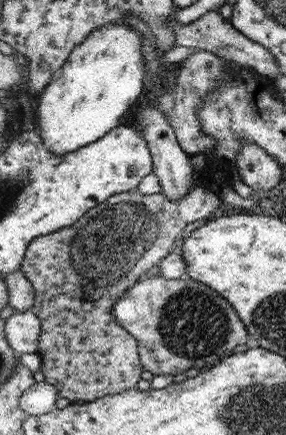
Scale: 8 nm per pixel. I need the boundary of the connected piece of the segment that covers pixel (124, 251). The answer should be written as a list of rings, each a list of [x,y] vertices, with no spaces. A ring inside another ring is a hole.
[[[195,185],[186,197],[182,200],[176,200],[176,202],[172,202],[170,198],[161,193],[150,195],[137,194],[135,191],[120,193],[88,210],[80,220],[76,221],[76,224],[58,229],[56,232],[42,237],[36,237],[28,245],[27,256],[23,262],[23,271],[34,284],[35,297],[31,311],[38,316],[41,322],[39,347],[36,352],[41,358],[39,370],[44,373],[45,381],[58,389],[59,398],[68,399],[70,402],[84,400],[85,403],[92,403],[104,396],[123,393],[128,388],[136,388],[136,384],[140,382],[140,374],[143,374],[140,360],[138,360],[138,350],[136,350],[137,338],[124,329],[123,326],[120,326],[114,315],[114,306],[120,300],[120,297],[124,296],[124,293],[128,292],[128,289],[132,288],[132,285],[136,284],[136,281],[142,278],[150,268],[158,265],[164,257],[174,251],[176,238],[181,236],[182,231],[186,226],[189,226],[190,222],[213,218],[218,208],[220,208],[220,204],[221,199],[212,190]]]

